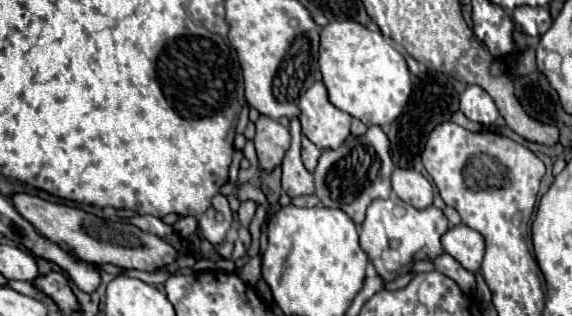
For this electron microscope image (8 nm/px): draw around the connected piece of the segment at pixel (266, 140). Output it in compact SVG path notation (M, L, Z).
M260 116L256 120L256 136L254 136L258 162L264 172L270 172L274 166L278 166L284 158L284 154L290 148L290 132L280 122Z

